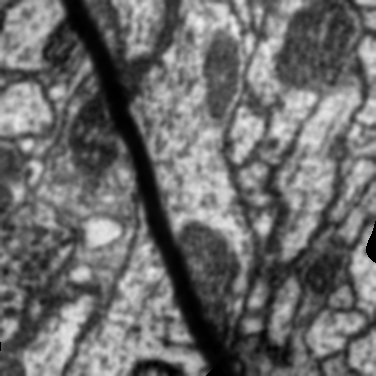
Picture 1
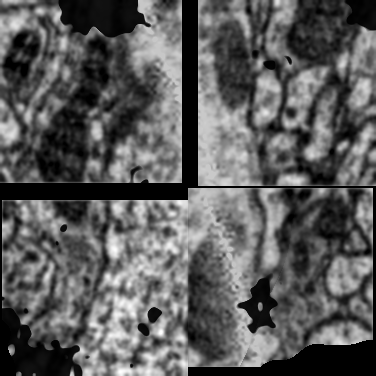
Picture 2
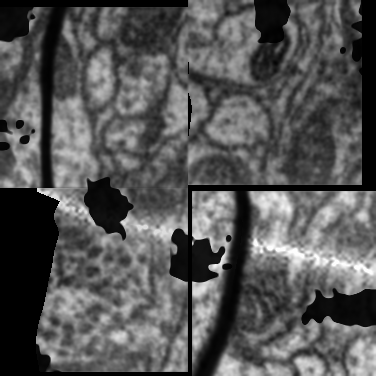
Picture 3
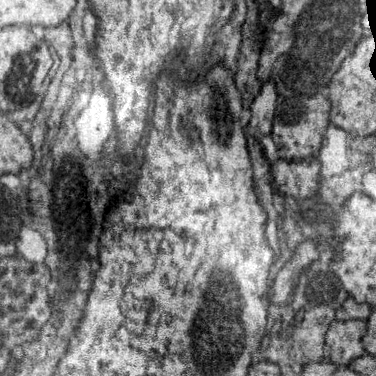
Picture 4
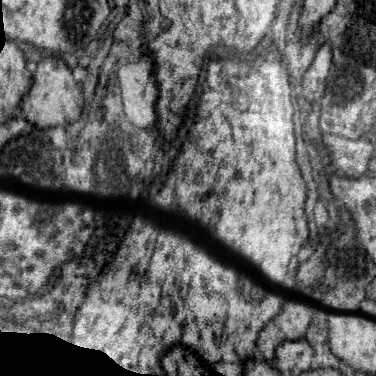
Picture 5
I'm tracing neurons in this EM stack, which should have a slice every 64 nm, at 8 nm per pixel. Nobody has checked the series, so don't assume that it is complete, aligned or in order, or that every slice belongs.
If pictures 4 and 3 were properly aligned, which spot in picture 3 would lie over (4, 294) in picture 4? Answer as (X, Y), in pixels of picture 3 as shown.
(105, 275)

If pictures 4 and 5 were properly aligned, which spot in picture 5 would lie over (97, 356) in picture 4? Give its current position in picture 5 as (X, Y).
(134, 267)

